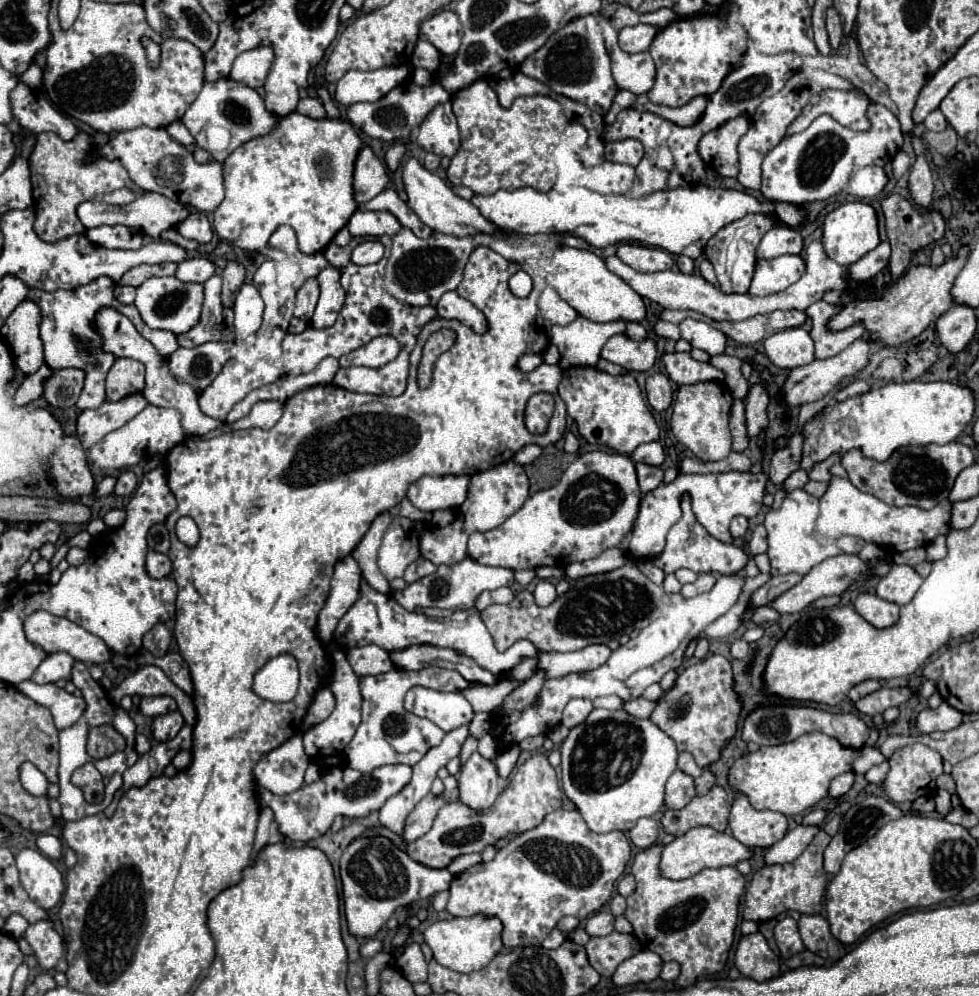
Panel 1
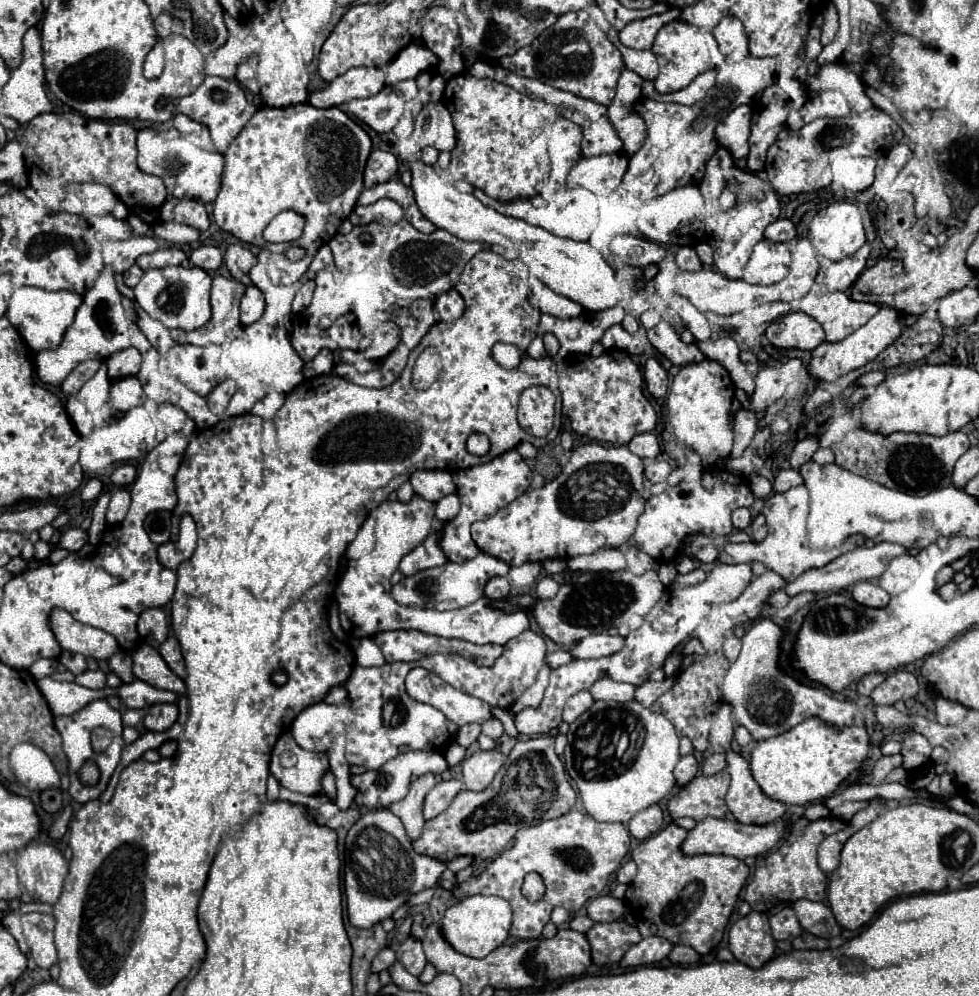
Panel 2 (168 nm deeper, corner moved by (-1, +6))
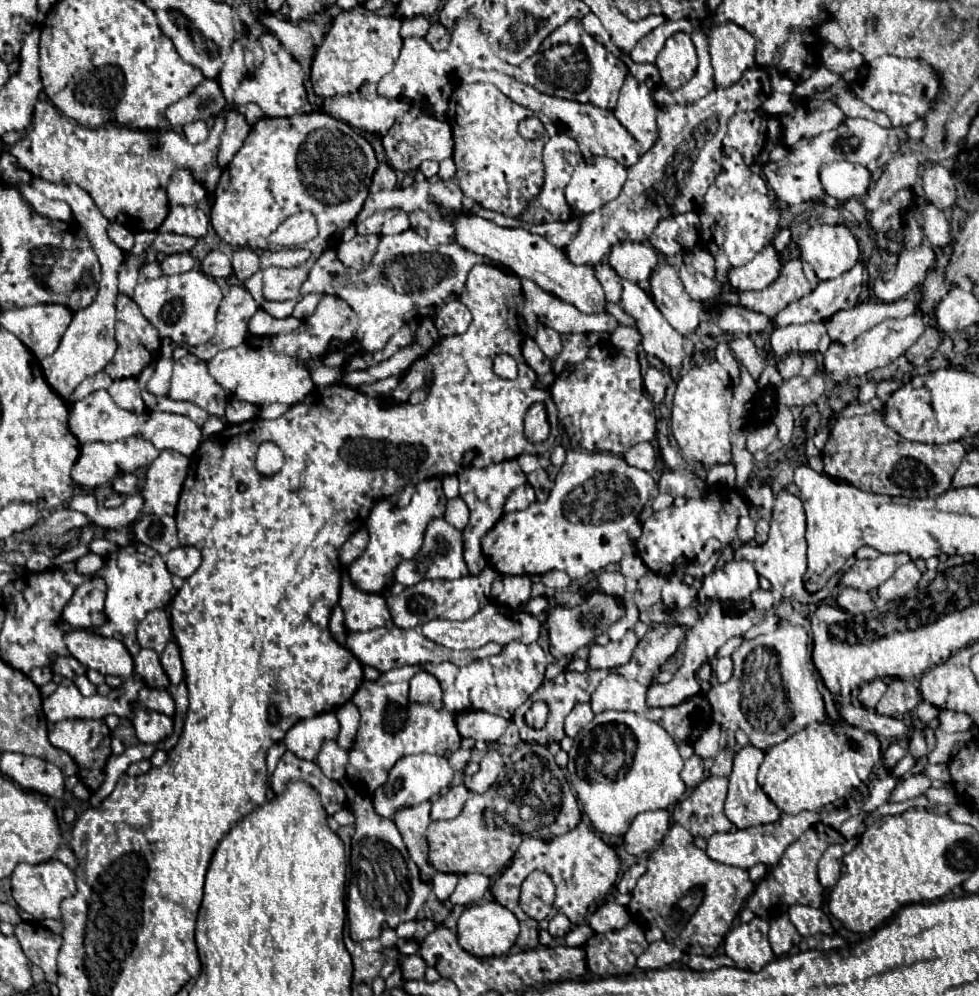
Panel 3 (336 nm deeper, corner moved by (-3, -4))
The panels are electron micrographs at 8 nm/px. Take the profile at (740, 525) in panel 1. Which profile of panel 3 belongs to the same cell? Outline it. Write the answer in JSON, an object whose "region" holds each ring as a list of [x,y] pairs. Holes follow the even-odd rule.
{"region":[[[743,515],[743,517],[739,519],[739,525],[737,525],[737,537],[739,537],[743,543],[747,543],[747,541],[751,541],[751,539],[755,537],[755,523],[751,521],[749,515]]]}

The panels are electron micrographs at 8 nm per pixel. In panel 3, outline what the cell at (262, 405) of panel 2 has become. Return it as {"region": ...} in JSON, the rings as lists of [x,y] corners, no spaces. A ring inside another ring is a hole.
{"region":[[[273,403],[273,405],[263,407],[263,409],[259,411],[259,417],[263,417],[263,419],[277,419],[277,417],[281,417],[281,415],[283,415],[287,409],[289,409],[289,407],[285,407],[285,405]]]}

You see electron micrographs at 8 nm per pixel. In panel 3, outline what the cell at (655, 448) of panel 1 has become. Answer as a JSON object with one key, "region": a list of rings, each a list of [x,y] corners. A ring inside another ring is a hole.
{"region":[[[635,443],[635,447],[627,449],[623,455],[623,461],[631,467],[639,467],[643,471],[651,471],[655,465],[655,453],[649,443]]]}

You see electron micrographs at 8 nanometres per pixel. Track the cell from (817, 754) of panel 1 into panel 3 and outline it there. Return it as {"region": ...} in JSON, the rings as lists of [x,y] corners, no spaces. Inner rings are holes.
{"region":[[[811,723],[765,753],[759,769],[759,785],[787,815],[817,811],[841,803],[851,789],[869,777],[879,757],[881,743],[873,733],[847,723]]]}

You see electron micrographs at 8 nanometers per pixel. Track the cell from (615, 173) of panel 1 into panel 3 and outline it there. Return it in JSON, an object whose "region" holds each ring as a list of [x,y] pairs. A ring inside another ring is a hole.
{"region":[[[611,157],[581,159],[571,173],[571,181],[563,189],[563,195],[565,195],[567,207],[575,215],[587,215],[587,213],[599,211],[607,201],[615,199],[625,181],[627,181],[627,169],[623,165],[619,165],[615,159],[611,159]]]}

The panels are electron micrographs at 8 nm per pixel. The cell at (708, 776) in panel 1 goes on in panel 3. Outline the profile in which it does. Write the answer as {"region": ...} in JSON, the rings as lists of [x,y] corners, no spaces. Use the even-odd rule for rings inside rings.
{"region":[[[729,747],[721,749],[719,755],[713,759],[711,773],[713,773],[713,775],[723,775],[723,777],[727,777],[727,775],[731,773],[731,769],[733,769],[733,755],[735,755],[733,749],[729,749]]]}

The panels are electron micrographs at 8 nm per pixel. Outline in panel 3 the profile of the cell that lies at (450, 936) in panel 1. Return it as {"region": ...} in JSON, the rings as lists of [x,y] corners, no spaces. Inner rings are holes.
{"region":[[[481,899],[479,903],[471,903],[463,915],[457,921],[457,935],[459,943],[481,957],[493,957],[493,955],[503,955],[509,952],[517,935],[519,935],[519,921],[517,917],[503,905],[499,905],[493,899]]]}

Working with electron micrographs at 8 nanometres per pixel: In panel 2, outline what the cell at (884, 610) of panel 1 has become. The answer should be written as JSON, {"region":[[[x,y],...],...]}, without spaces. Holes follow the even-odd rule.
{"region":[[[859,581],[855,583],[853,587],[853,599],[865,607],[875,607],[875,609],[881,609],[881,607],[887,607],[889,605],[889,599],[891,595],[887,591],[883,591],[877,583],[871,583],[871,581]]]}

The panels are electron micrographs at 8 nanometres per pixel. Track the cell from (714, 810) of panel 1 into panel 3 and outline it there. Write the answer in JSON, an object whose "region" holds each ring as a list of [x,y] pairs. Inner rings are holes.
{"region":[[[719,775],[705,777],[695,791],[681,801],[675,811],[675,823],[687,827],[693,835],[709,839],[715,833],[729,831],[733,825],[723,813],[723,801],[727,795],[727,779]]]}

